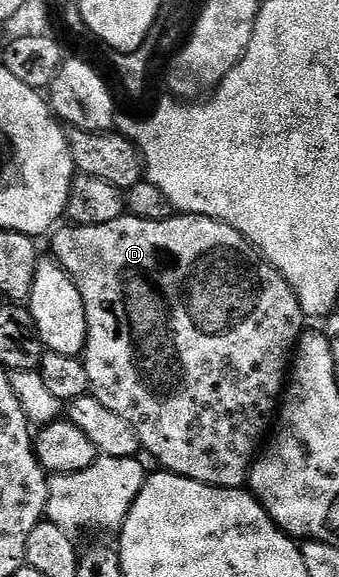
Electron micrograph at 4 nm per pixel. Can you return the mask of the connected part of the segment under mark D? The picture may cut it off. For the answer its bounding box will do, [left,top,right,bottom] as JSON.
[50,213,304,488]

